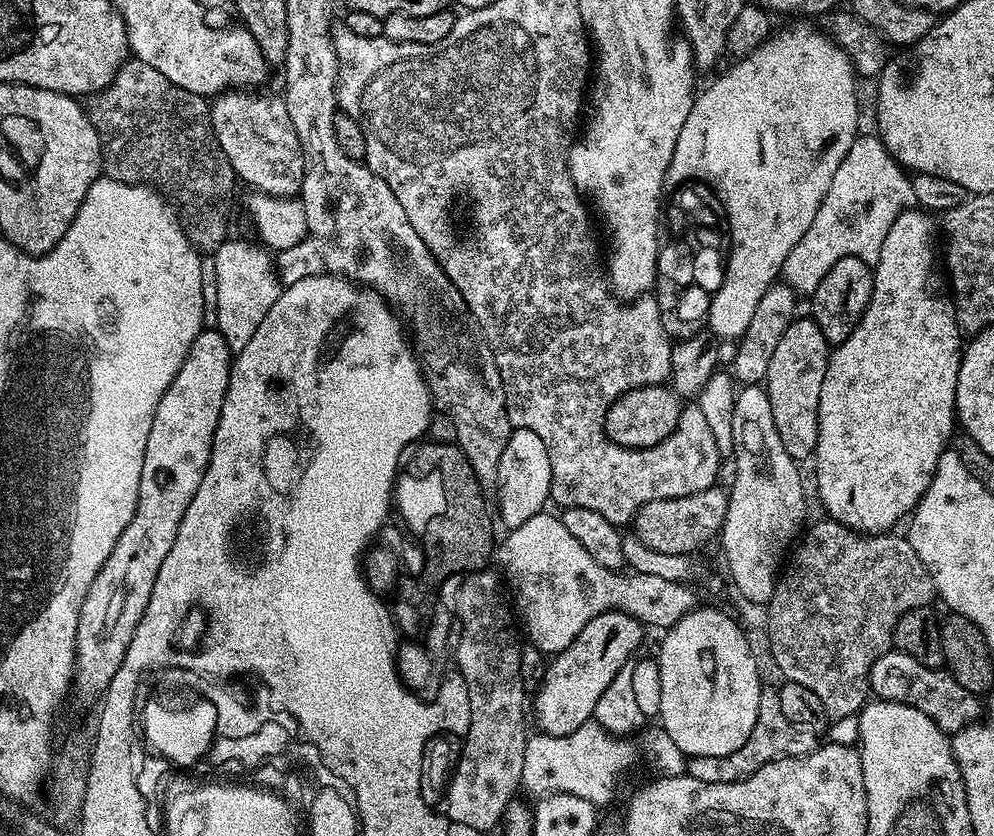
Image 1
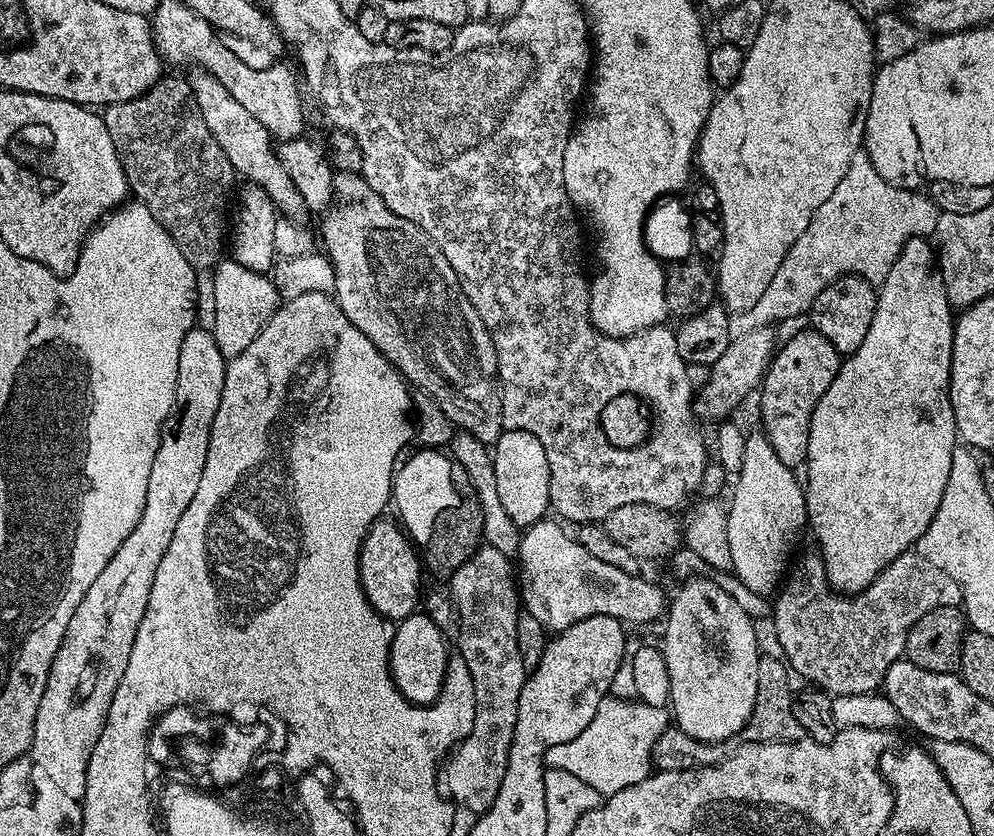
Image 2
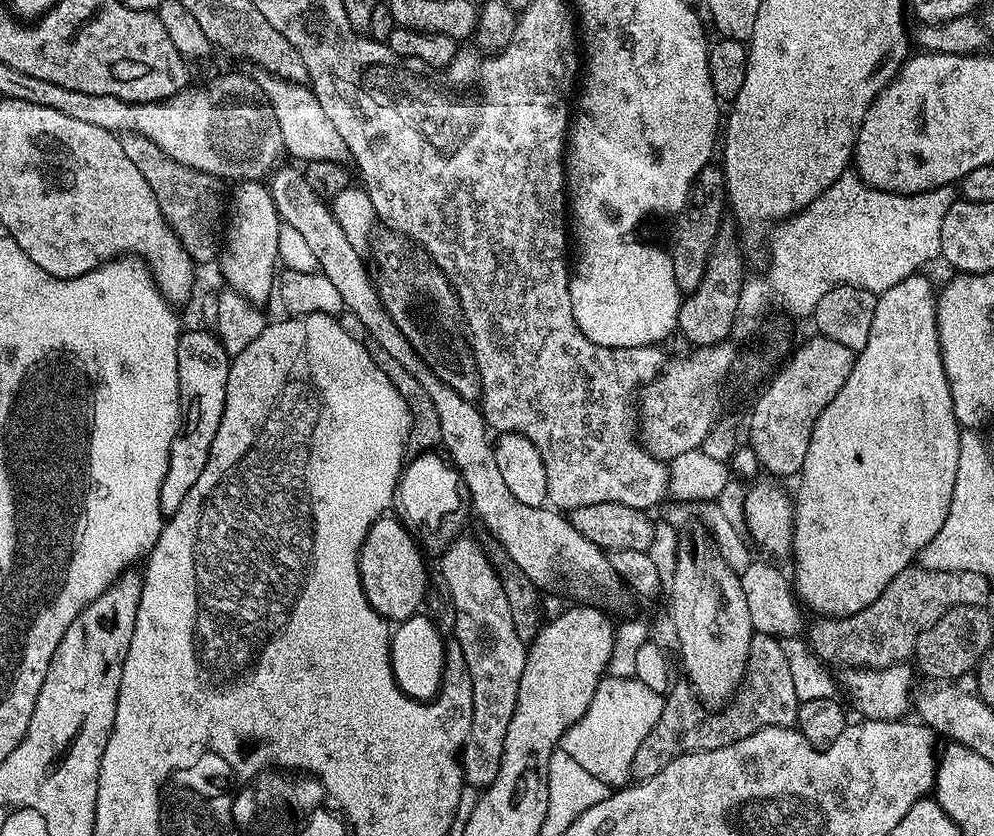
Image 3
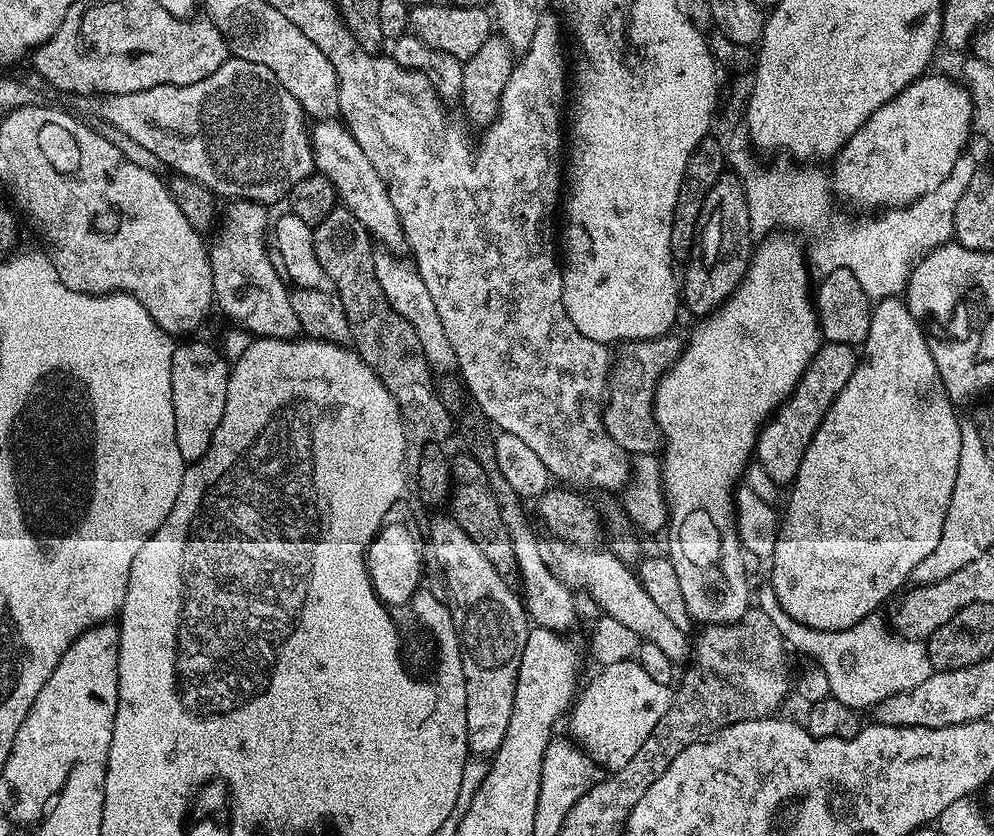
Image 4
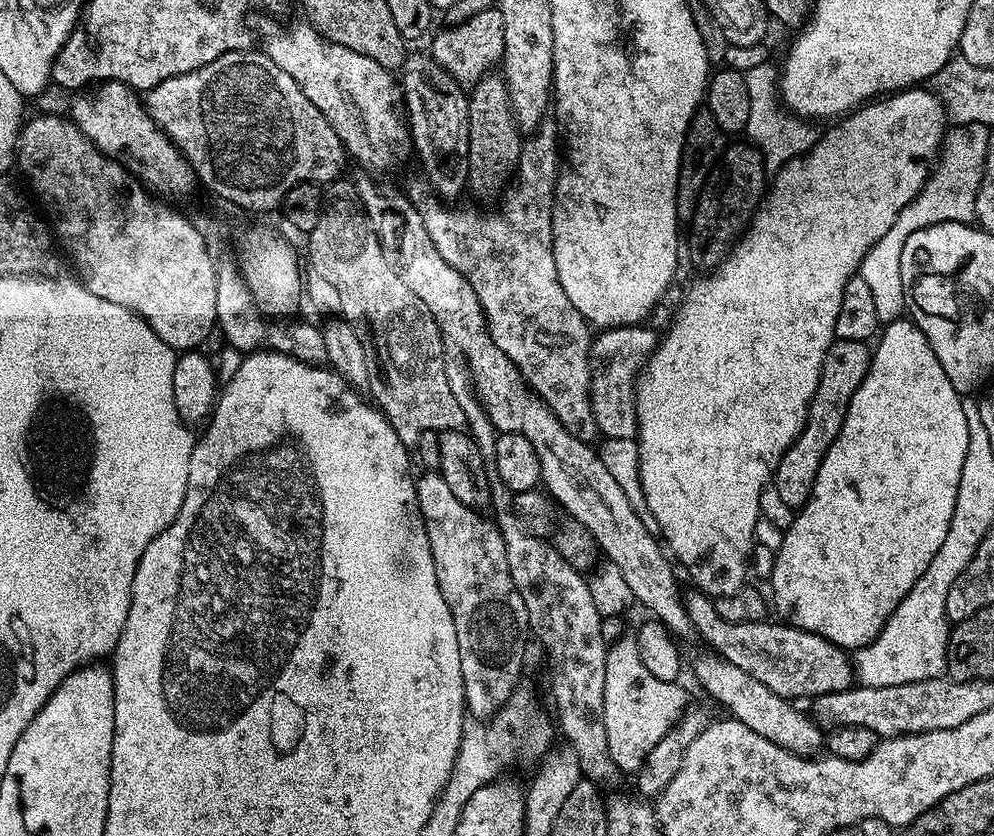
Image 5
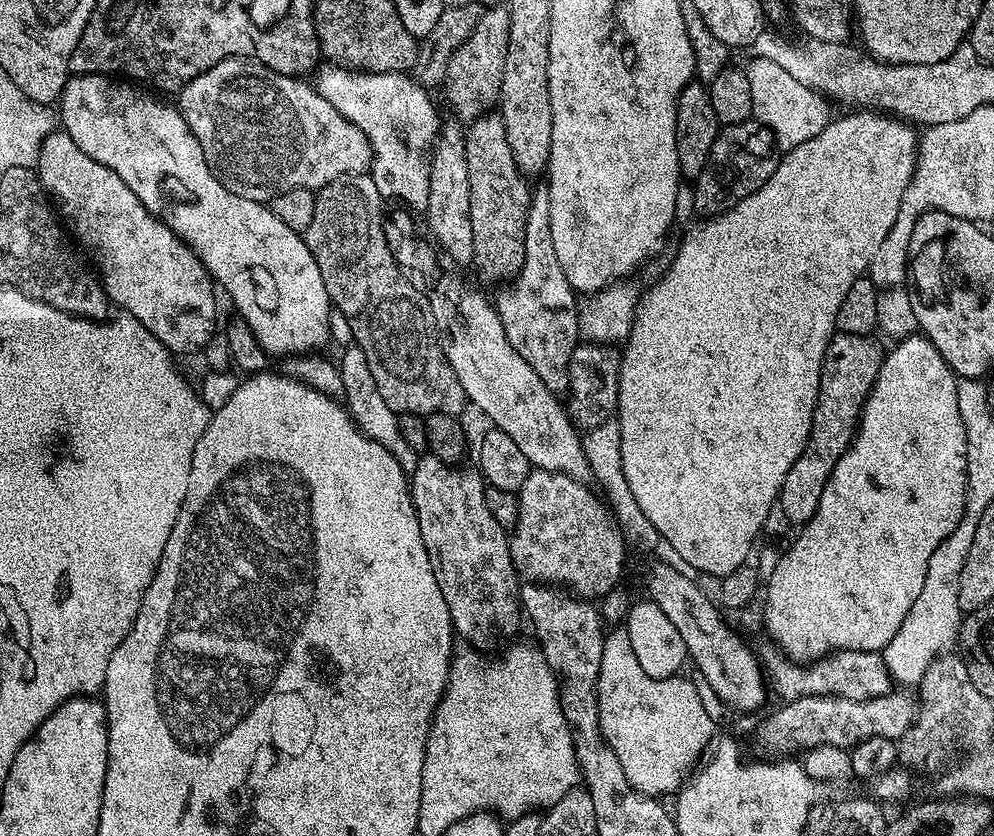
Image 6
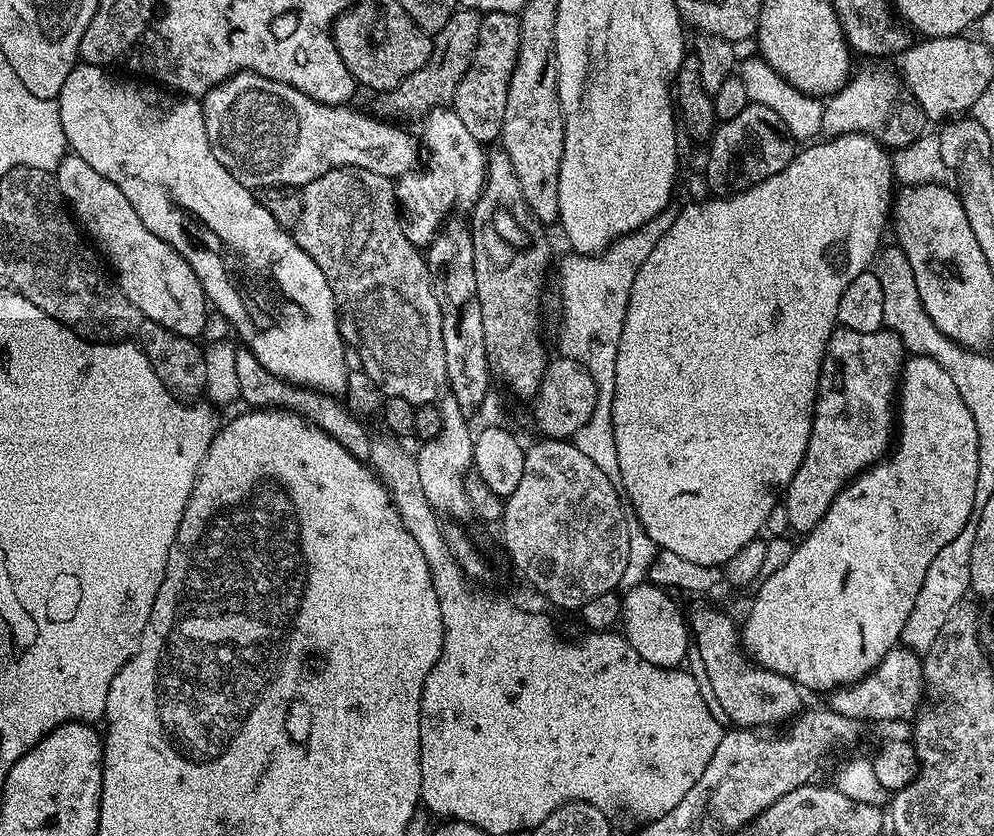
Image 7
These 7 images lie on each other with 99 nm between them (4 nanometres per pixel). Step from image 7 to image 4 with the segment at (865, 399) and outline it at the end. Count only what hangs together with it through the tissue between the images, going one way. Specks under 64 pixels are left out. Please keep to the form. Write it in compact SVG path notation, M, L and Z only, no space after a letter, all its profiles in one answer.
M825 343L814 354L792 397L761 428L754 456L776 484L788 486L795 480L798 466L802 466L802 456L806 454L818 426L822 426L826 410L830 410L834 398L842 394L842 386L850 382L850 374L854 374L857 363L858 352L853 345Z

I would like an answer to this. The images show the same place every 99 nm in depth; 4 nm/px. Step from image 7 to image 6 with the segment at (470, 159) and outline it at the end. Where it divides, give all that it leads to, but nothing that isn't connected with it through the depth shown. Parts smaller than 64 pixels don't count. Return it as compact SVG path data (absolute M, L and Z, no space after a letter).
M327 67L315 73L315 90L342 118L358 126L372 143L370 175L374 186L378 186L378 194L381 198L393 196L412 210L427 209L428 161L442 123L435 102L428 97L429 89L403 72L359 72L357 68Z

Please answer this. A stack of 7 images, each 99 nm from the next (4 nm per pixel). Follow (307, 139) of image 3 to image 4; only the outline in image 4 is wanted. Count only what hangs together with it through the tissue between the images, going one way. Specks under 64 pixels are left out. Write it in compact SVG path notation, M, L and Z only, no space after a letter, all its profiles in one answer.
M324 118L313 123L310 128L312 141L312 156L316 159L315 171L320 172L336 188L339 203L348 208L362 222L369 237L377 245L383 246L393 254L405 251L404 227L398 218L398 210L394 210L394 204L390 202L390 196L386 190L386 184L374 170L370 158L366 158L362 146L354 142L352 133L339 119Z

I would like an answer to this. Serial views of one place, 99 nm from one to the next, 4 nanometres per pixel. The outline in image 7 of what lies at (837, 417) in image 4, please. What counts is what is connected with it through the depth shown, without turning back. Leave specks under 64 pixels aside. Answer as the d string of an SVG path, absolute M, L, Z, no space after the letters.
M912 354L904 361L904 371L900 373L900 386L898 389L898 435L894 440L894 451L885 455L879 464L860 473L851 484L847 484L836 495L836 501L826 510L826 514L803 537L801 544L797 543L792 549L790 558L774 570L774 574L763 577L755 589L756 597L752 600L752 609L748 612L744 624L739 629L742 647L753 661L761 664L766 670L774 670L794 683L801 689L813 688L816 692L827 694L834 688L843 688L845 684L863 678L867 672L874 670L882 658L892 648L900 644L900 635L906 626L906 618L910 618L910 610L914 610L914 602L918 602L918 590L922 590L922 581L926 579L926 570L930 570L930 562L934 562L934 554L942 550L958 534L962 534L962 526L970 518L972 512L977 511L976 487L978 486L978 426L974 426L974 418L962 402L962 394L958 394L958 386L954 386L954 378L942 370L934 358Z

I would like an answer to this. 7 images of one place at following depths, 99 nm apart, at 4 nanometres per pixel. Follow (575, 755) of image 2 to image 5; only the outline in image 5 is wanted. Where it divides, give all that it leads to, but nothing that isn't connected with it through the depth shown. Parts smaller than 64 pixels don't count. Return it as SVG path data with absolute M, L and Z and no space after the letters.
M625 634L609 647L604 695L606 742L612 760L621 773L639 773L656 743L678 723L690 704L683 683L659 682L658 686L652 686L656 688L640 688L640 676L642 677L642 669L636 649L636 637Z

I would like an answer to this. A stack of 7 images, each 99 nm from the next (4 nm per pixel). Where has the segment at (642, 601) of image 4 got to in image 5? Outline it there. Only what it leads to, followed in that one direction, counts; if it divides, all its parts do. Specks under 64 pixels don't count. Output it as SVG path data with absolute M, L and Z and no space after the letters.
M711 650L703 651L693 656L690 662L692 672L701 688L722 704L733 719L749 726L754 734L762 734L762 738L770 738L770 742L799 756L812 758L825 751L825 733L811 715L803 716L793 701L784 700L778 694L774 694L774 690L762 686L762 682L758 682L758 678L751 677L746 670L726 662Z

